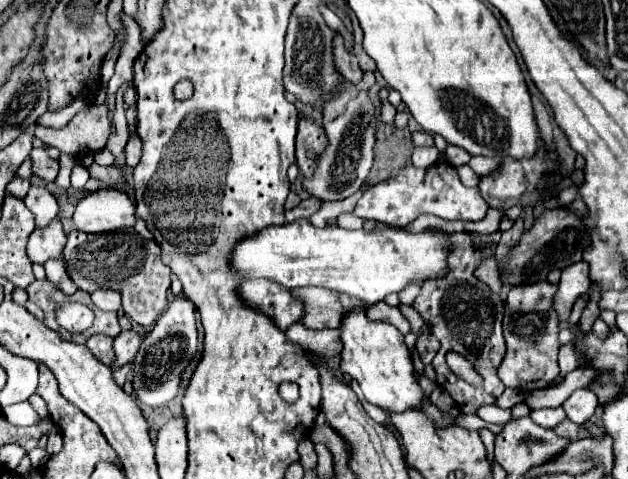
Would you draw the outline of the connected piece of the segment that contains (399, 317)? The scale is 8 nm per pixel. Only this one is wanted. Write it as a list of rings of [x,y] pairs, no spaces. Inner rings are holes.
[[[384,301],[372,305],[366,315],[368,315],[370,321],[388,321],[390,325],[394,325],[394,327],[396,327],[400,333],[404,333],[404,335],[410,331],[410,323],[408,323],[408,319],[400,313],[400,309],[390,307],[390,305],[386,305]]]

